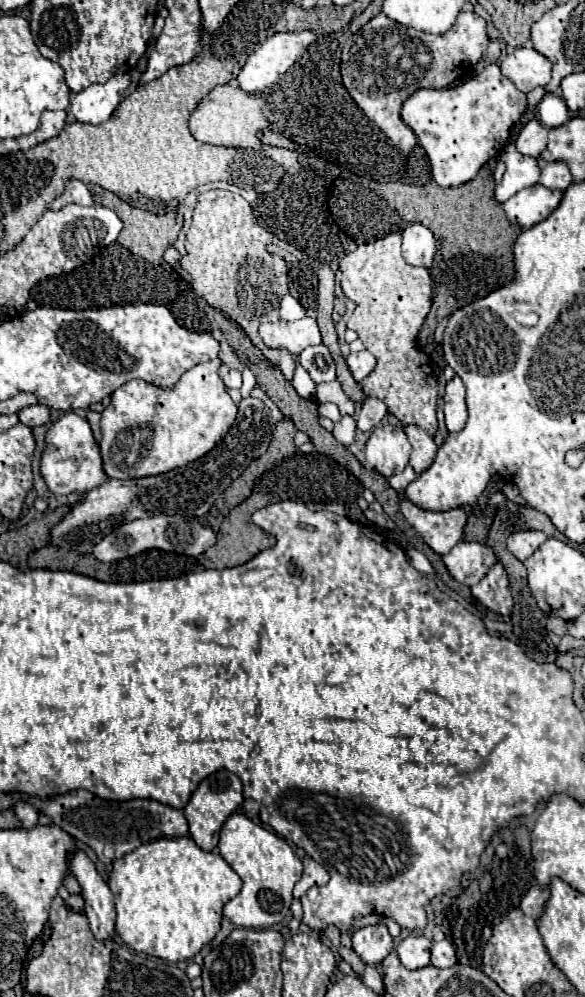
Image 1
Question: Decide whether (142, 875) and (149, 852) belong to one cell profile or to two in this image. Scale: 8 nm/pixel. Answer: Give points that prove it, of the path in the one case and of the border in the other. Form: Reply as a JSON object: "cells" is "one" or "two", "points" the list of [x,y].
{"cells":"one","points":[[146,865]]}

